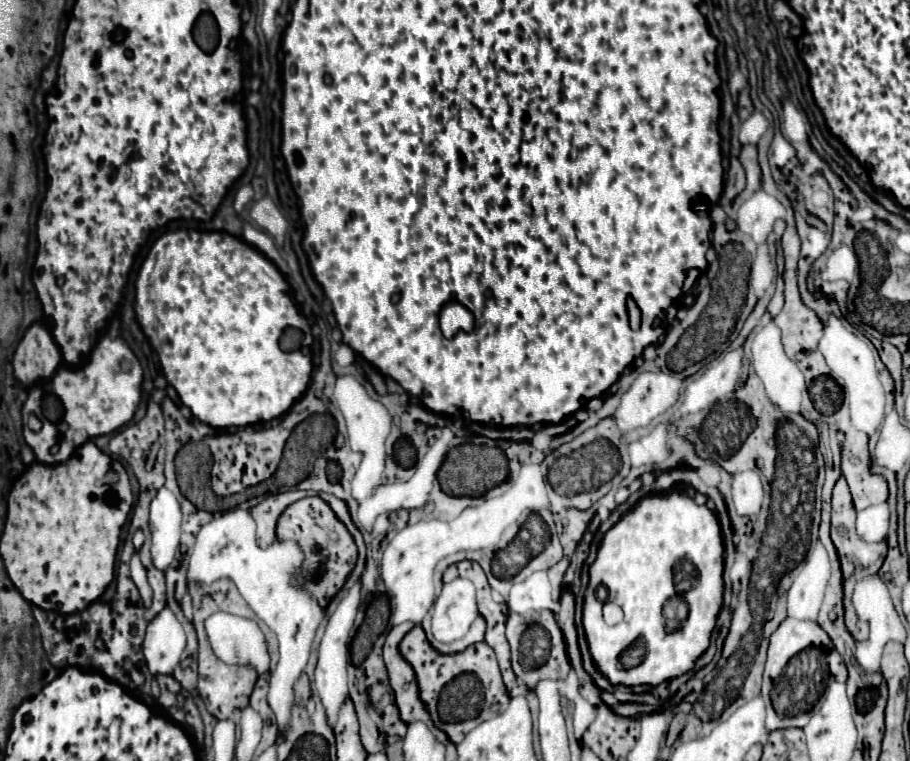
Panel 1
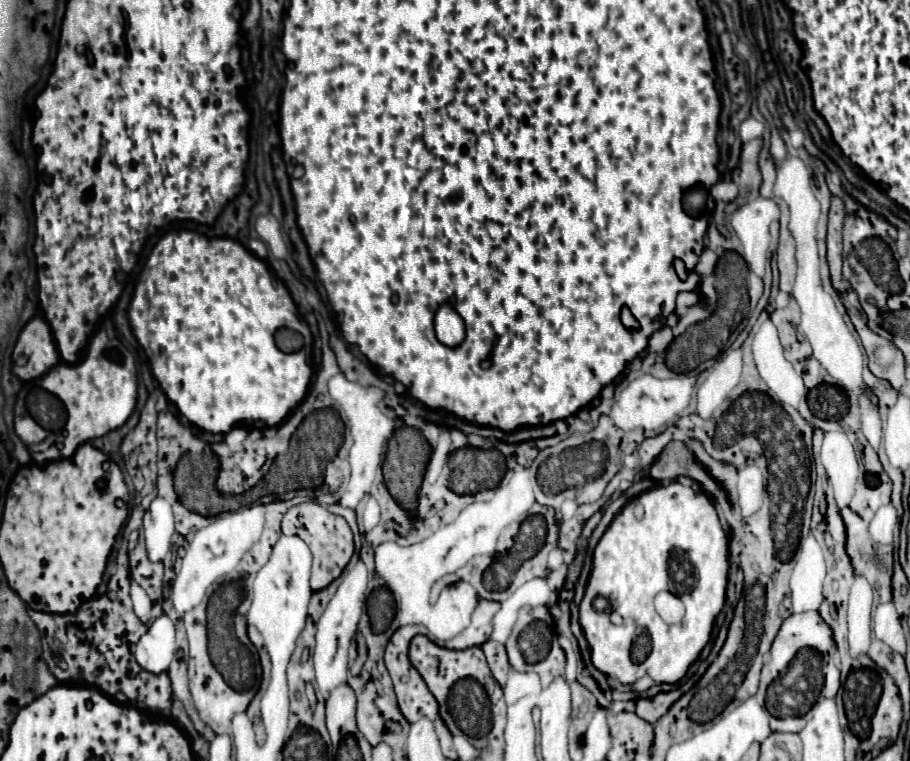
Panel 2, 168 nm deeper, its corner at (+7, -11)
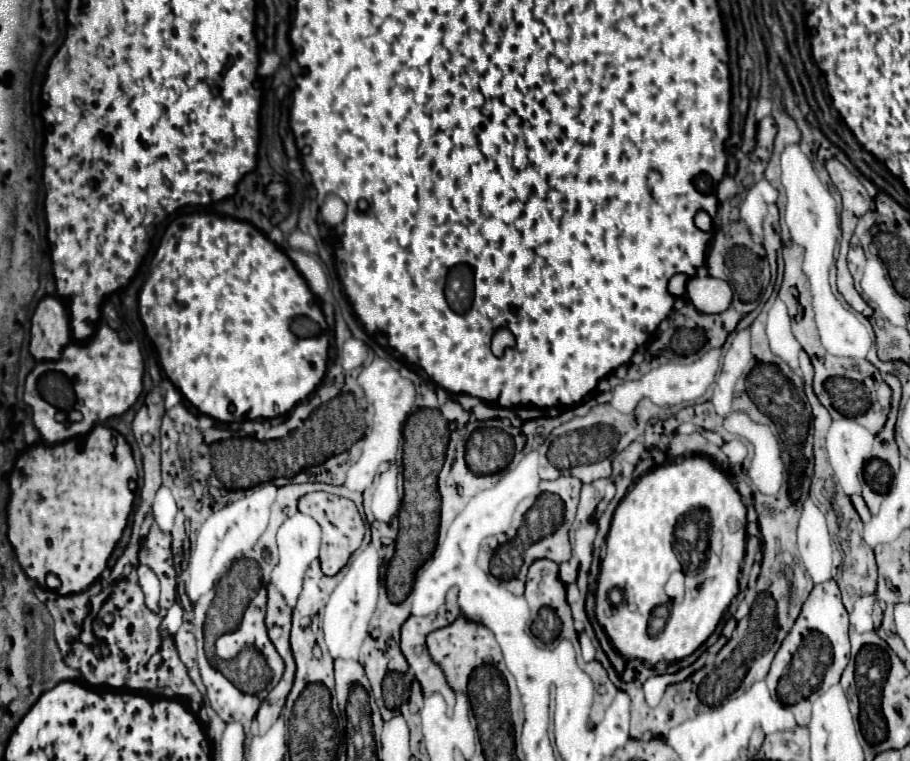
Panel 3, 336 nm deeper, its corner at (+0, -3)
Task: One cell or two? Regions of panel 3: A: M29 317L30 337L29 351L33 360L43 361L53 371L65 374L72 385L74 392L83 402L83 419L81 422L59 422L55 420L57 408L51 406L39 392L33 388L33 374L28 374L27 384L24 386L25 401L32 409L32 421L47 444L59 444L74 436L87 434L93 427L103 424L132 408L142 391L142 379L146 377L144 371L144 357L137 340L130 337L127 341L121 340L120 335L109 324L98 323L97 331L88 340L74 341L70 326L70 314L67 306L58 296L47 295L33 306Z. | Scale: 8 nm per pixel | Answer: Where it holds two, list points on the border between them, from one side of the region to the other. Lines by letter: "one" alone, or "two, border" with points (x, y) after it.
A: two, border (73, 340), (63, 348), (57, 358), (46, 362)

